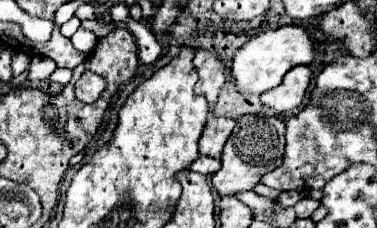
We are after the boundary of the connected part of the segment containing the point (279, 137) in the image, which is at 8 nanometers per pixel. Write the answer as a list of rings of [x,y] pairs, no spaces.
[[[245,115],[237,119],[229,141],[221,153],[221,169],[213,173],[211,183],[219,195],[233,195],[237,191],[253,189],[261,177],[281,165],[285,153],[285,123],[279,117],[261,117]]]

